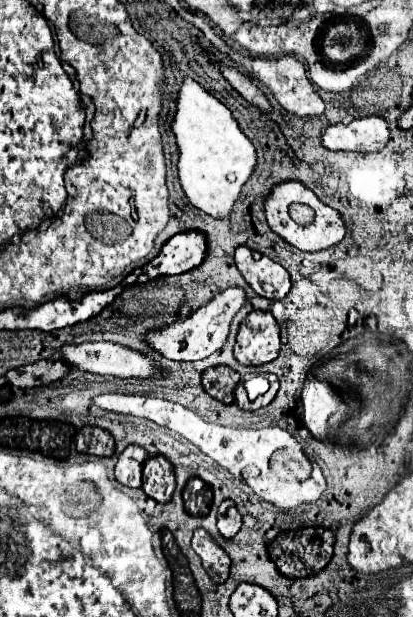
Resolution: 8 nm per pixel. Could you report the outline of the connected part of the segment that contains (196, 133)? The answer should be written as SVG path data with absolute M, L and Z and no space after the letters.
M189 77L183 79L177 93L177 111L171 129L179 149L179 181L189 203L215 219L229 217L241 187L257 163L253 143L239 129L231 111Z

